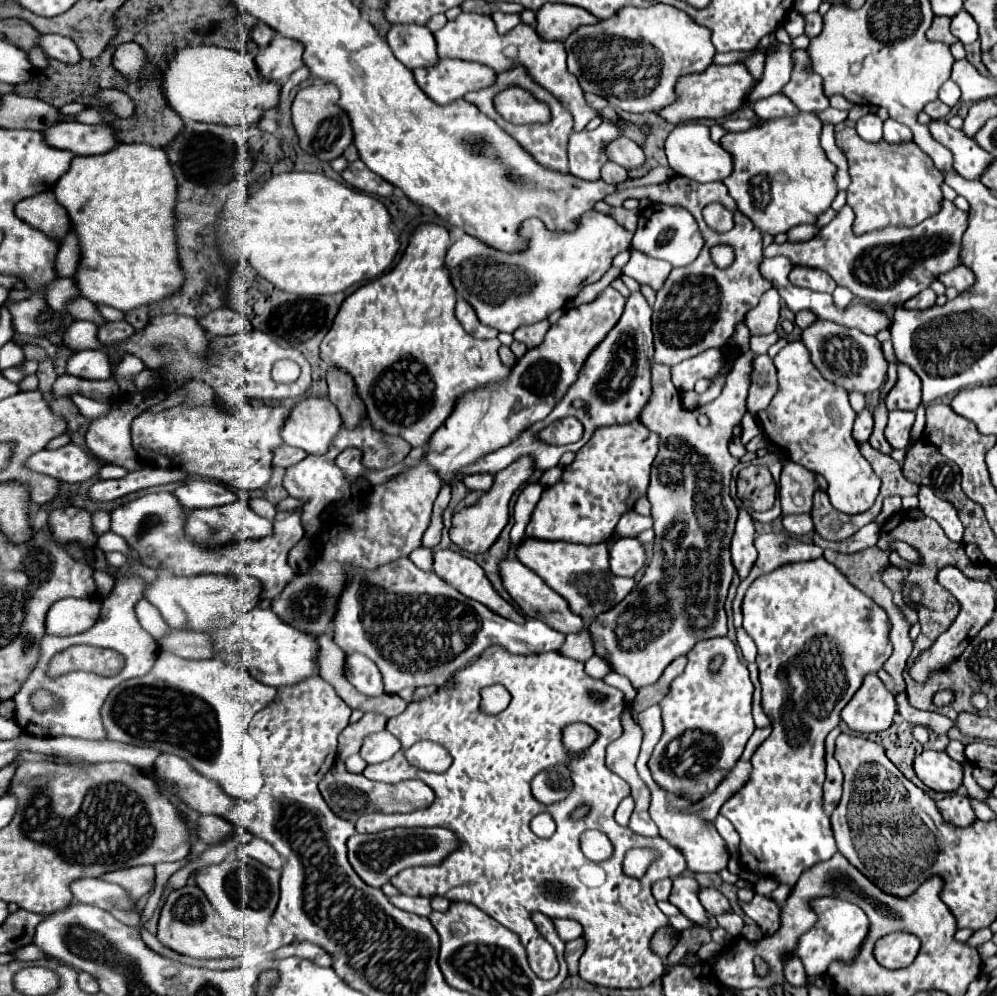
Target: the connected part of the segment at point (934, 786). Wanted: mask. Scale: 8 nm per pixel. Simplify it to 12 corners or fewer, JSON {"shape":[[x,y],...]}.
{"shape":[[923,750],[915,774],[931,790],[955,792],[963,764]]}

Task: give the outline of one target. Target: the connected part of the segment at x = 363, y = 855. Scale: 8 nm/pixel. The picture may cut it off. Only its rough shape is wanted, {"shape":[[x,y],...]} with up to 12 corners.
{"shape":[[445,828],[355,834],[347,860],[381,888],[409,866],[439,864],[457,848]]}

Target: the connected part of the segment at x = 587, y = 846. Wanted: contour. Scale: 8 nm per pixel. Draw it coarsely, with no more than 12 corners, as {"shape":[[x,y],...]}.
{"shape":[[599,830],[581,836],[581,850],[591,862],[613,856],[611,840]]}

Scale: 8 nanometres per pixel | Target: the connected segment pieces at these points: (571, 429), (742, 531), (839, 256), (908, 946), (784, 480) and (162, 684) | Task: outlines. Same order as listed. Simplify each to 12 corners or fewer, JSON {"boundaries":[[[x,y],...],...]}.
{"boundaries":[[[561,418],[535,436],[547,444],[577,442],[583,424]],[[741,510],[731,540],[731,562],[745,580],[757,560],[755,528]],[[953,202],[913,228],[855,236],[853,210],[765,256],[897,306],[959,266]],[[906,932],[881,938],[875,960],[883,968],[909,966],[920,940]],[[775,444],[783,462],[779,498],[783,516],[811,512],[815,474],[789,460]],[[161,652],[113,688],[109,740],[253,798],[243,740],[277,698],[245,668]]]}

